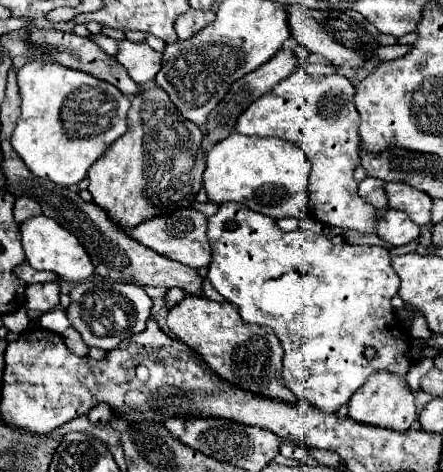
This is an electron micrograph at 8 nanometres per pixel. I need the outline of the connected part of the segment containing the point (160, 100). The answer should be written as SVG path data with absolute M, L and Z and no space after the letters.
M147 88L131 100L127 132L89 170L89 192L93 202L107 212L119 230L127 232L151 216L167 216L179 208L189 208L203 188L205 158L201 150L203 134L179 114L167 92Z

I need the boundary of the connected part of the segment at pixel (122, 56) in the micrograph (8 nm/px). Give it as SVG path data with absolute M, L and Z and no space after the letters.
M121 40L117 62L123 64L127 74L137 84L147 84L157 76L161 68L161 54L155 52L147 44L135 44L129 40Z

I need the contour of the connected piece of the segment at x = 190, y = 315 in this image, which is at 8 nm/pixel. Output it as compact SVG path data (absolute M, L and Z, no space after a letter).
M185 296L167 316L169 330L195 352L201 354L205 364L223 380L257 392L261 396L297 402L297 396L283 384L281 358L283 348L269 326L247 324L231 302L213 302L205 296Z

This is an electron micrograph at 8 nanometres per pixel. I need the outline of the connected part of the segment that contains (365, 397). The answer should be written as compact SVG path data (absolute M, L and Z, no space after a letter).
M373 372L349 400L349 416L357 422L391 428L391 430L407 430L411 422L417 418L415 410L415 396L411 386L405 382L403 376L393 372Z

